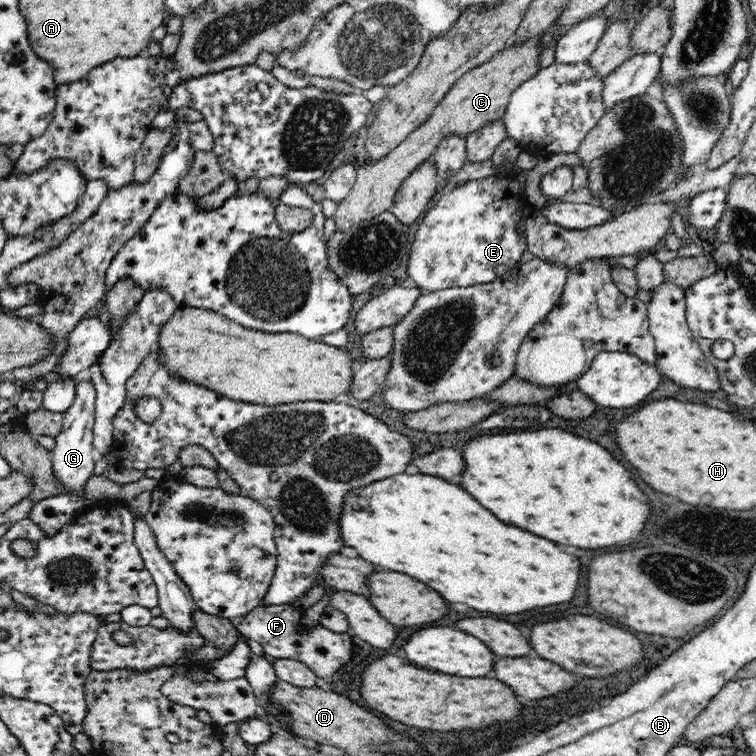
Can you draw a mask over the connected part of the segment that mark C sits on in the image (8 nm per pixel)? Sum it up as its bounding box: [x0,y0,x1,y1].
[335,37,540,230]

